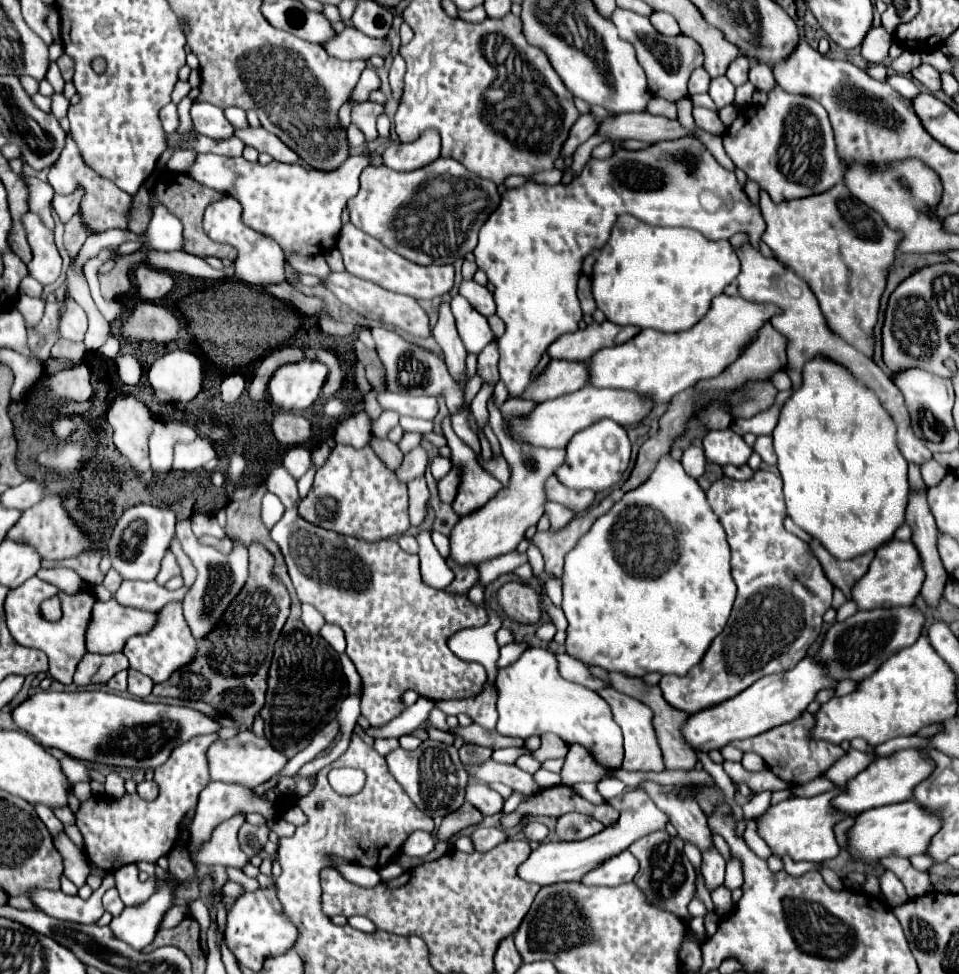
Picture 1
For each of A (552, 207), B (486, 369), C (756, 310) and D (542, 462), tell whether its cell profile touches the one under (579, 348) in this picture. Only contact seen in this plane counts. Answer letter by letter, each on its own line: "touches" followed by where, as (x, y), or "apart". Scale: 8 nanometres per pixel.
A: touches (559, 336)
B: apart
C: touches (615, 345)
D: apart

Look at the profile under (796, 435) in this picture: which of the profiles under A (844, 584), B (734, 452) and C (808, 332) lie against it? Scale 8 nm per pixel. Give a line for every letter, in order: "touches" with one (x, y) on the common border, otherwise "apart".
A: touches (839, 558)
B: apart
C: touches (864, 386)

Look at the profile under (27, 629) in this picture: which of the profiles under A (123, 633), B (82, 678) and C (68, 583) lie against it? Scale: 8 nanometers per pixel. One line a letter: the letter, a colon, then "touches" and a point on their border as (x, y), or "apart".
A: touches (87, 627)
B: touches (76, 666)
C: touches (59, 588)

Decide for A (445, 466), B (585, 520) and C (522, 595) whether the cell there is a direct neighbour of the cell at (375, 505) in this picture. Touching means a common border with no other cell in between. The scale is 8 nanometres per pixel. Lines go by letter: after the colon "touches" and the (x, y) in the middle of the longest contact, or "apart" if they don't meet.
A: apart
B: apart
C: apart

